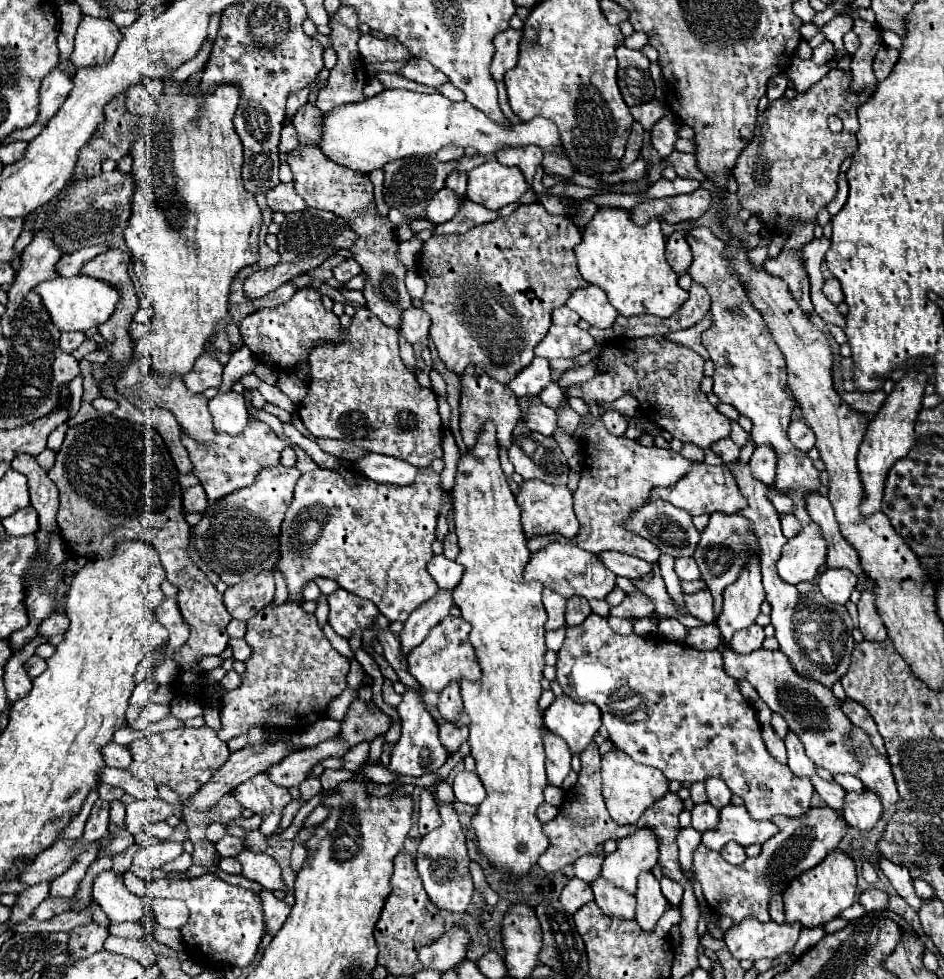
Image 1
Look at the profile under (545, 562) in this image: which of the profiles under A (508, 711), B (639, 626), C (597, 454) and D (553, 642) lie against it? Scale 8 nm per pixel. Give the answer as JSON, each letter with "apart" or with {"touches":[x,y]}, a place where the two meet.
{"A":{"touches":[531,580]},"B":"apart","C":{"touches":[584,548]},"D":"apart"}

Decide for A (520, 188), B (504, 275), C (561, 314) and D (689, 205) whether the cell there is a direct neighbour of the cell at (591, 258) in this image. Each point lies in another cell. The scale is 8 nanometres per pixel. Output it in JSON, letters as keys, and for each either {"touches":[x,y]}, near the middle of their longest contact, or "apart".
{"A":"apart","B":{"touches":[577,261]},"C":"apart","D":{"touches":[641,224]}}

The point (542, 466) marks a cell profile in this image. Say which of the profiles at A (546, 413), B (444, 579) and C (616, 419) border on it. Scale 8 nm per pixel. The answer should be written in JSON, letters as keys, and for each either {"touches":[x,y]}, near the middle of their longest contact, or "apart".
{"A":{"touches":[535,430]},"B":"apart","C":"apart"}

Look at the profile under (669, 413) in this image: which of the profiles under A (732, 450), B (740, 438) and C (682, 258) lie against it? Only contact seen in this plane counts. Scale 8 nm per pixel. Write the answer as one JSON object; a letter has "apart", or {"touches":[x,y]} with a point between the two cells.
{"A":{"touches":[718,440]},"B":{"touches":[731,429]},"C":"apart"}

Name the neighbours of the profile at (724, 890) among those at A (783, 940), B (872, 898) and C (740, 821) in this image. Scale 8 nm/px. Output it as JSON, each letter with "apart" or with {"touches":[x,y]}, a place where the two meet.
{"A":{"touches":[754,919]},"B":"apart","C":{"touches":[773,835]}}

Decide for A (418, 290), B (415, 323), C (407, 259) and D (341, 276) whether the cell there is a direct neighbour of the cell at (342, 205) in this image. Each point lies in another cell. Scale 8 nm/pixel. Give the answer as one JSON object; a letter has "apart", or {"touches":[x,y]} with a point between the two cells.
{"A":{"touches":[405,286]},"B":{"touches":[401,316]},"C":{"touches":[398,258]},"D":{"touches":[359,262]}}

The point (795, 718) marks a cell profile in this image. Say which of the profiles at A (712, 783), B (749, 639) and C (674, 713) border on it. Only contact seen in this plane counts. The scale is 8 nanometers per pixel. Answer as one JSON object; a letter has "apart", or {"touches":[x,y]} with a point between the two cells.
{"A":"apart","B":{"touches":[740,652]},"C":{"touches":[724,668]}}

